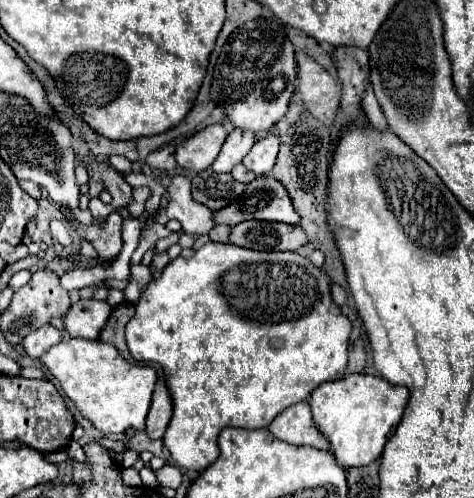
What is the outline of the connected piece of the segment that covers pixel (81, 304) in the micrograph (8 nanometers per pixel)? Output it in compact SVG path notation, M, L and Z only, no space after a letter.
M79 300L71 304L69 312L65 314L65 330L73 338L97 340L99 332L103 330L107 318L111 314L111 306L101 300Z

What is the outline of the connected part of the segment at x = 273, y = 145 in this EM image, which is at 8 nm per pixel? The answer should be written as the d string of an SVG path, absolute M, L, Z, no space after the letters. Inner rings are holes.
M263 134L255 146L251 148L251 152L245 156L243 164L255 172L257 176L265 176L271 172L273 164L275 164L275 158L277 158L277 152L279 152L279 140L275 134Z

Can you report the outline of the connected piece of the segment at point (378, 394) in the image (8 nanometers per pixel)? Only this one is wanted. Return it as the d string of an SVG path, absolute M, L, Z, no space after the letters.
M347 374L345 378L317 386L309 396L309 406L315 426L331 444L335 460L343 468L353 468L373 462L383 452L389 434L401 420L407 400L407 388L389 384L381 376Z

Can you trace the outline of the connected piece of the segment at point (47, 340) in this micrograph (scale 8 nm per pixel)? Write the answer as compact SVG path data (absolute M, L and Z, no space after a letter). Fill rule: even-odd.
M45 324L41 326L39 330L35 330L33 334L25 336L23 340L23 348L25 352L31 356L31 358L39 358L43 352L47 352L51 346L59 344L63 338L61 338L61 330L57 330L55 326L51 324Z

